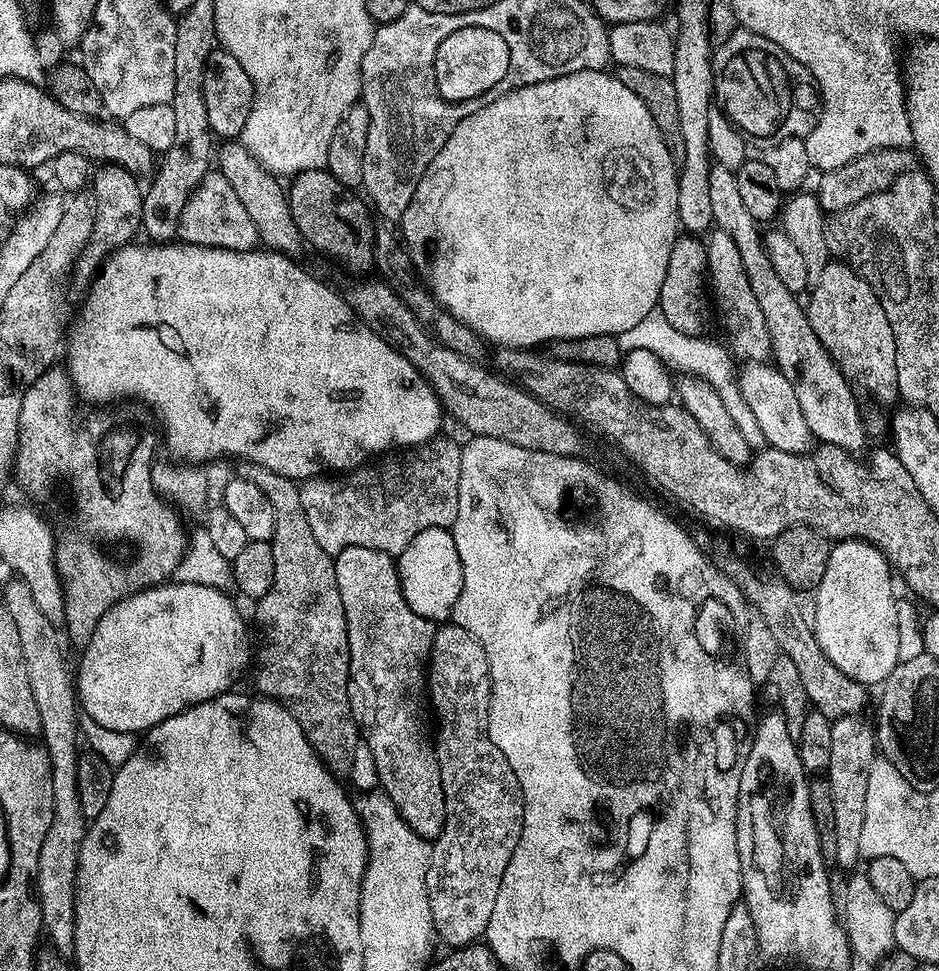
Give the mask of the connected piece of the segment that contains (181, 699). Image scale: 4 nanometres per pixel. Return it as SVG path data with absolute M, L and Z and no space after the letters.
M165 582L156 585L154 588L146 588L143 592L136 592L124 600L118 601L113 608L96 623L91 636L83 645L84 653L80 656L80 669L76 672L76 696L80 699L80 708L92 719L91 723L97 728L114 730L115 732L130 732L133 734L143 734L148 729L158 726L166 718L178 714L195 704L201 704L207 700L213 700L223 692L229 691L232 684L240 676L240 671L244 667L247 669L250 664L250 644L248 648L248 632L244 629L244 620L240 617L238 609L232 605L230 597L224 597L222 593L209 587L209 583L202 584L179 584L175 582Z

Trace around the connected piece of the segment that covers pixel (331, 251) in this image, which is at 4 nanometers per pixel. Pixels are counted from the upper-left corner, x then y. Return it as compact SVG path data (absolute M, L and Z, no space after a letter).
M311 168L297 172L287 185L286 195L294 226L298 226L300 239L316 252L353 268L356 274L364 274L374 264L374 245L377 229L372 228L372 216L369 205L356 197L353 189L338 182L324 168Z

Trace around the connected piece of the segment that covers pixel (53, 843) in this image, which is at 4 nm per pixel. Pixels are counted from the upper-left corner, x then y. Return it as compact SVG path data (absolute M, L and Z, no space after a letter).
M15 582L4 592L4 608L10 627L18 645L18 664L22 669L22 679L26 685L30 704L36 707L36 716L40 719L40 732L44 735L43 751L50 769L50 811L52 823L49 824L41 852L34 863L34 899L38 909L39 923L48 931L52 939L51 947L64 950L71 947L71 930L74 926L74 879L76 877L76 855L80 853L80 841L86 831L76 806L75 774L78 763L76 756L76 732L64 700L60 697L60 688L56 685L56 672L52 669L52 652L48 649L48 640L44 637L44 616L41 607L36 604L31 590L23 582Z

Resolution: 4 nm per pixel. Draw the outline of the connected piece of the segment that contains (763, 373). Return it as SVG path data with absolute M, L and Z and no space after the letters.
M748 362L741 368L744 368L740 372L740 396L745 404L743 407L754 414L754 428L764 435L763 443L783 452L807 453L813 447L814 437L810 426L806 426L806 418L802 418L802 406L798 406L798 398L794 398L794 388L790 382L786 382L786 378L775 366Z

